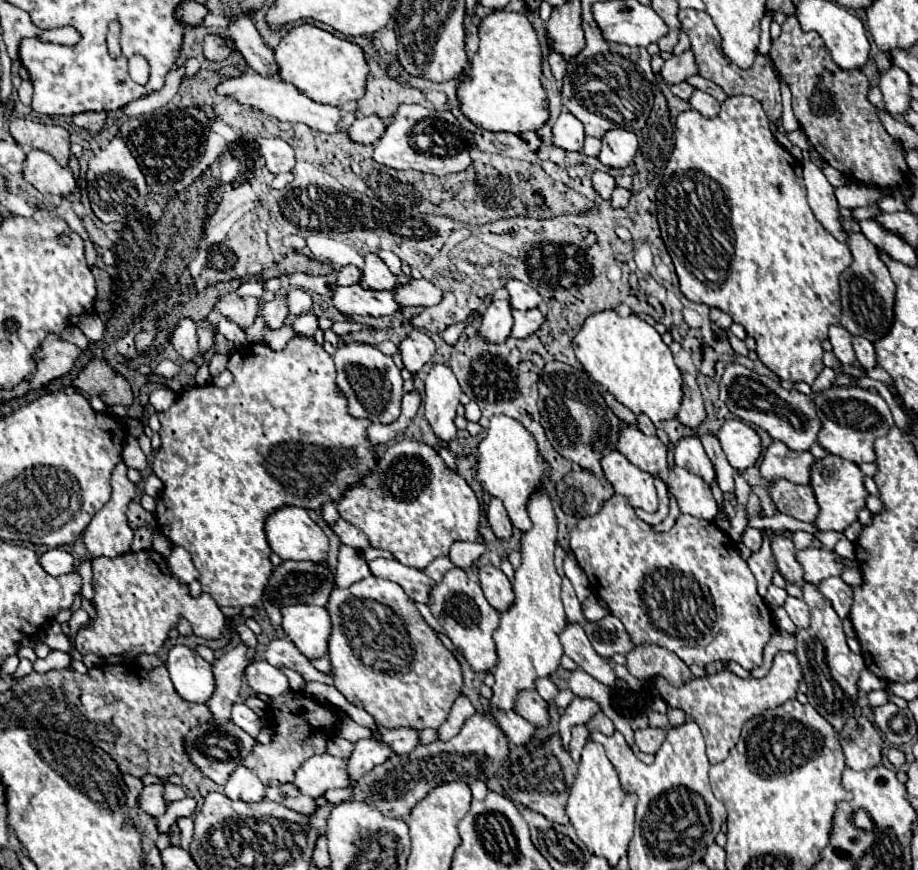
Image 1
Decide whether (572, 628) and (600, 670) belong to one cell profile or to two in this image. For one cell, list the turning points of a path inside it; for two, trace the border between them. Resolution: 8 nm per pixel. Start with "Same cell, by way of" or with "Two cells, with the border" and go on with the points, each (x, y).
Same cell, by way of (586, 648)

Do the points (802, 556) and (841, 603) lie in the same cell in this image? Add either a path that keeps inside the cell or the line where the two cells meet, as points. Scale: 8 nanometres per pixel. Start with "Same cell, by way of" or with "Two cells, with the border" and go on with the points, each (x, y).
Two cells, with the border (818, 586), (823, 579), (828, 579), (832, 576), (839, 576)

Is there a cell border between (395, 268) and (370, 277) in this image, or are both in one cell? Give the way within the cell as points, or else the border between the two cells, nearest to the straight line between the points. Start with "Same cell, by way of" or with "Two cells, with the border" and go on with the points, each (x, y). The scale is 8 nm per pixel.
Two cells, with the border (376, 253), (386, 263), (386, 266), (389, 268), (389, 271), (391, 271), (393, 275), (397, 276)

